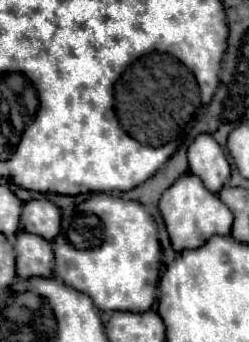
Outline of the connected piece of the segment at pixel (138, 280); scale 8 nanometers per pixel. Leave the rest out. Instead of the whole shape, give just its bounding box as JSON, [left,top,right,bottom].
[55,193,161,311]

